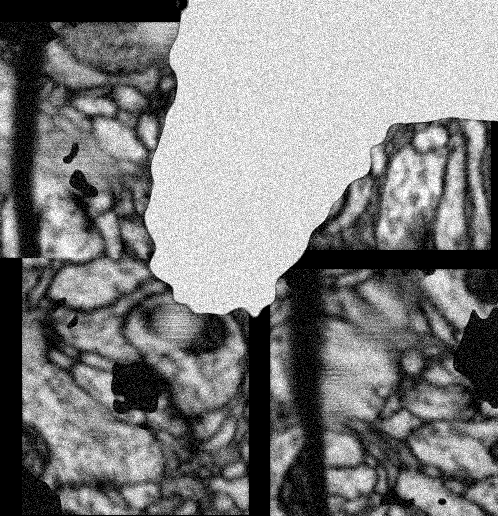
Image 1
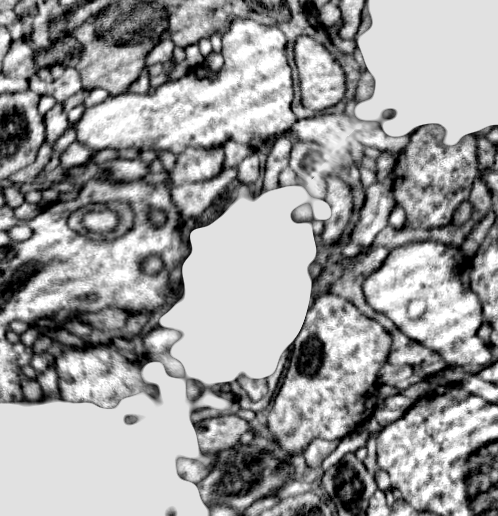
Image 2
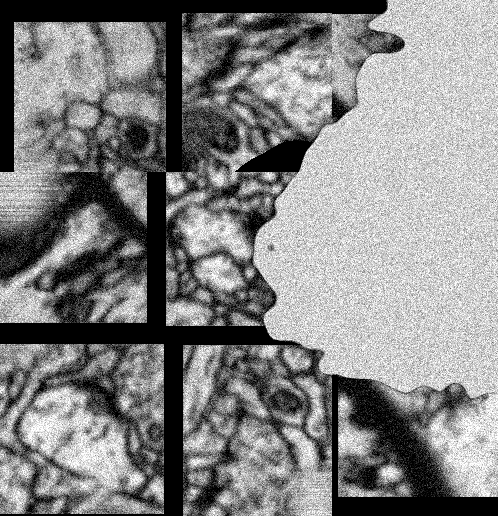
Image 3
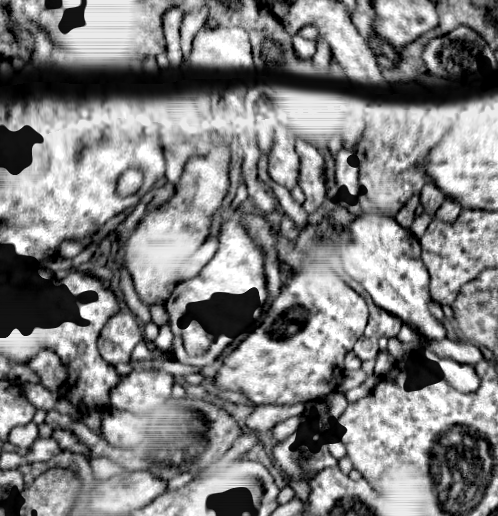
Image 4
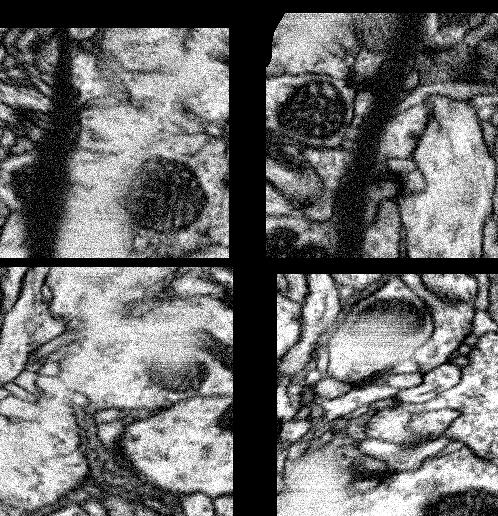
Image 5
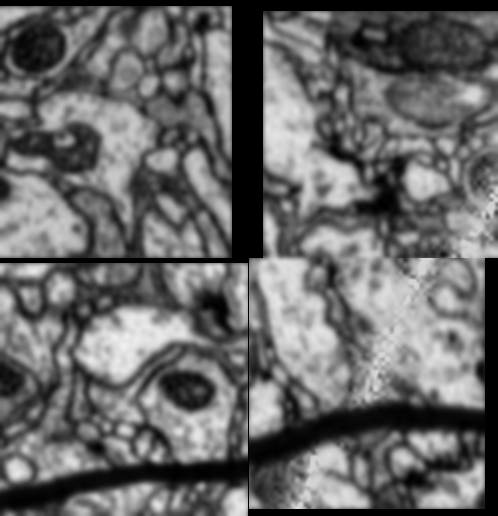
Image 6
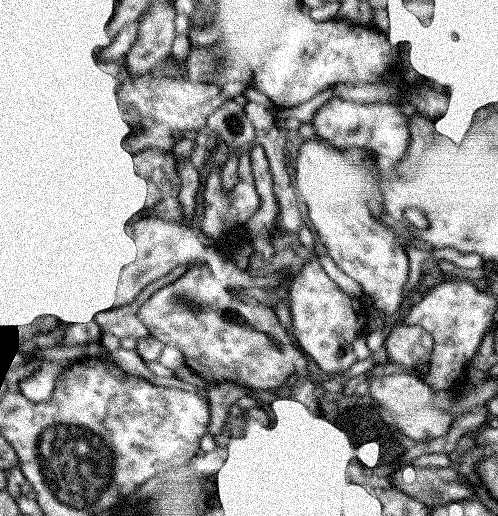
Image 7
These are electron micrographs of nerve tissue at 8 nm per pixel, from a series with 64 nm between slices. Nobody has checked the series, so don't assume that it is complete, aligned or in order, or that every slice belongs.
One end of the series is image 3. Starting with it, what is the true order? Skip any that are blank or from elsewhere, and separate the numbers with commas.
3, 2, 4, 7, 6, 1, 5

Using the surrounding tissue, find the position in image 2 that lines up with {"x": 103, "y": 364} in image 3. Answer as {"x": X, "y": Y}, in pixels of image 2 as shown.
{"x": 470, "y": 229}

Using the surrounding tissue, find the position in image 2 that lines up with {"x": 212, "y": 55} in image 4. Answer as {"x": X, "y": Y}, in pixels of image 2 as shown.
{"x": 252, "y": 45}

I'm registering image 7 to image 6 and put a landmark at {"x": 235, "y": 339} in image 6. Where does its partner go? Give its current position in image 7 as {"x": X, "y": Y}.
{"x": 262, "y": 273}

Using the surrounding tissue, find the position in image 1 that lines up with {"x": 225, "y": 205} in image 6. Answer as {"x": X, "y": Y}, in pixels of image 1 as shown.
{"x": 480, "y": 128}

